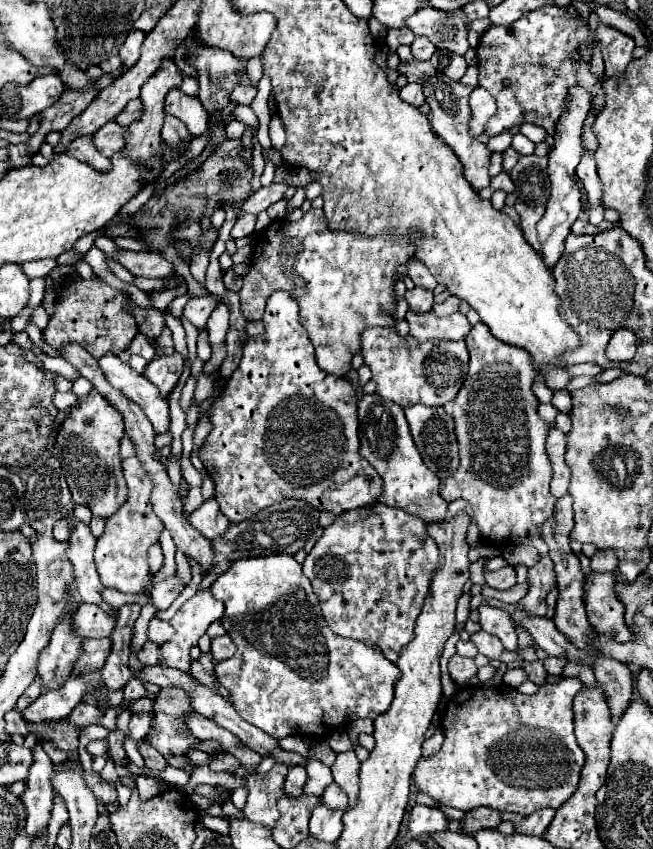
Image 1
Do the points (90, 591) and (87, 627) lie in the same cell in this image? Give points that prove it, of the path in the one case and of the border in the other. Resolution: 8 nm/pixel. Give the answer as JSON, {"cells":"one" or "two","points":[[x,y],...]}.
{"cells":"two","points":[[79,601],[84,603],[93,603],[94,605],[100,607],[100,609],[107,611],[110,615],[117,616]]}

